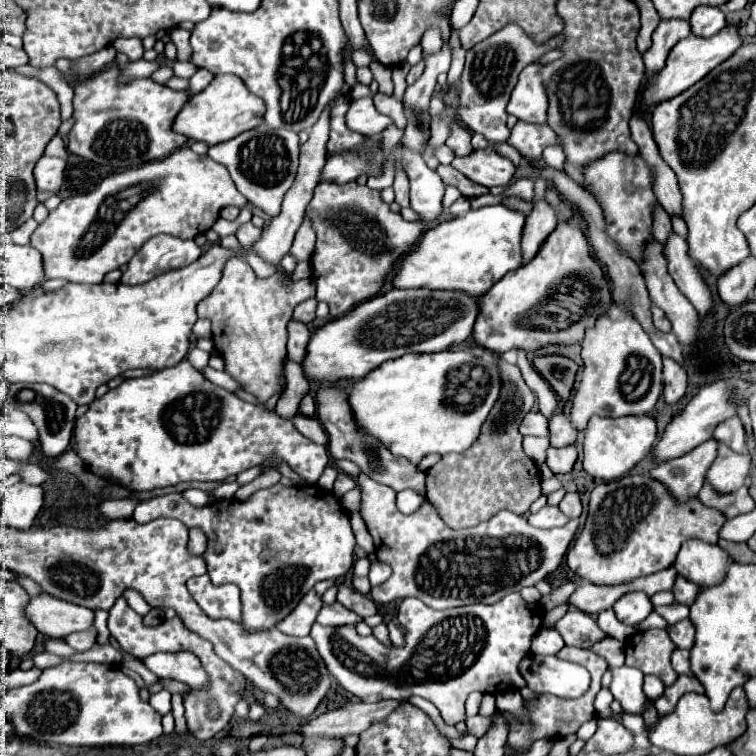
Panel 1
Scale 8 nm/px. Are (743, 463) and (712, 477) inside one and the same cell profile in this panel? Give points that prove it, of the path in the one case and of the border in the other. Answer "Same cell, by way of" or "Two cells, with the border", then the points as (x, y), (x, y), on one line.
Same cell, by way of (728, 469)

